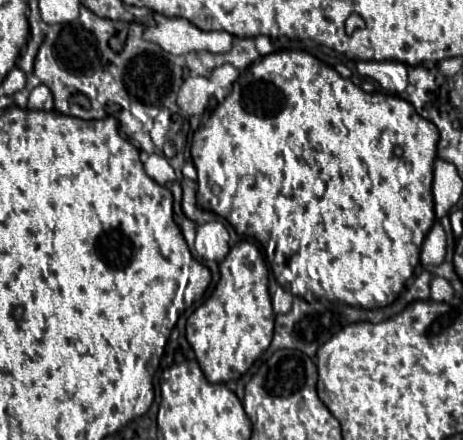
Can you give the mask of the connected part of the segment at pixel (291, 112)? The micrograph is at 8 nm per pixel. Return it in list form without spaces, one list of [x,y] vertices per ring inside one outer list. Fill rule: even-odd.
[[[283,50],[261,57],[253,65],[249,65],[239,79],[233,83],[231,93],[223,103],[217,105],[215,113],[195,131],[191,143],[191,157],[197,169],[197,185],[199,185],[199,205],[203,209],[215,211],[225,217],[239,235],[255,237],[265,249],[267,263],[283,289],[290,289],[294,296],[307,302],[316,299],[337,299],[347,305],[363,309],[387,307],[405,291],[407,281],[411,279],[415,267],[419,265],[421,243],[427,237],[429,229],[435,223],[433,211],[433,161],[437,157],[437,141],[439,131],[433,123],[417,115],[415,107],[395,95],[385,93],[365,93],[361,87],[353,85],[351,79],[343,79],[333,67],[323,63],[313,55],[301,50]],[[213,187],[221,187],[221,193],[215,195]]]

